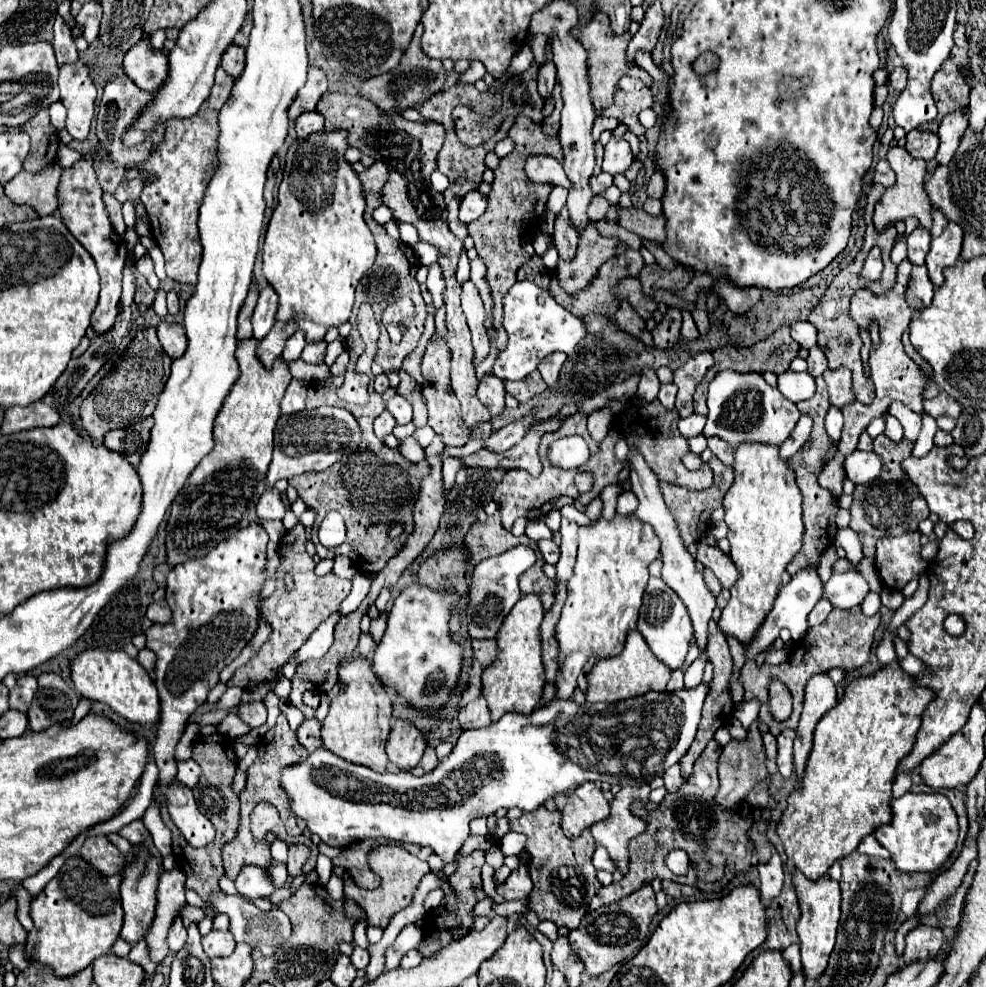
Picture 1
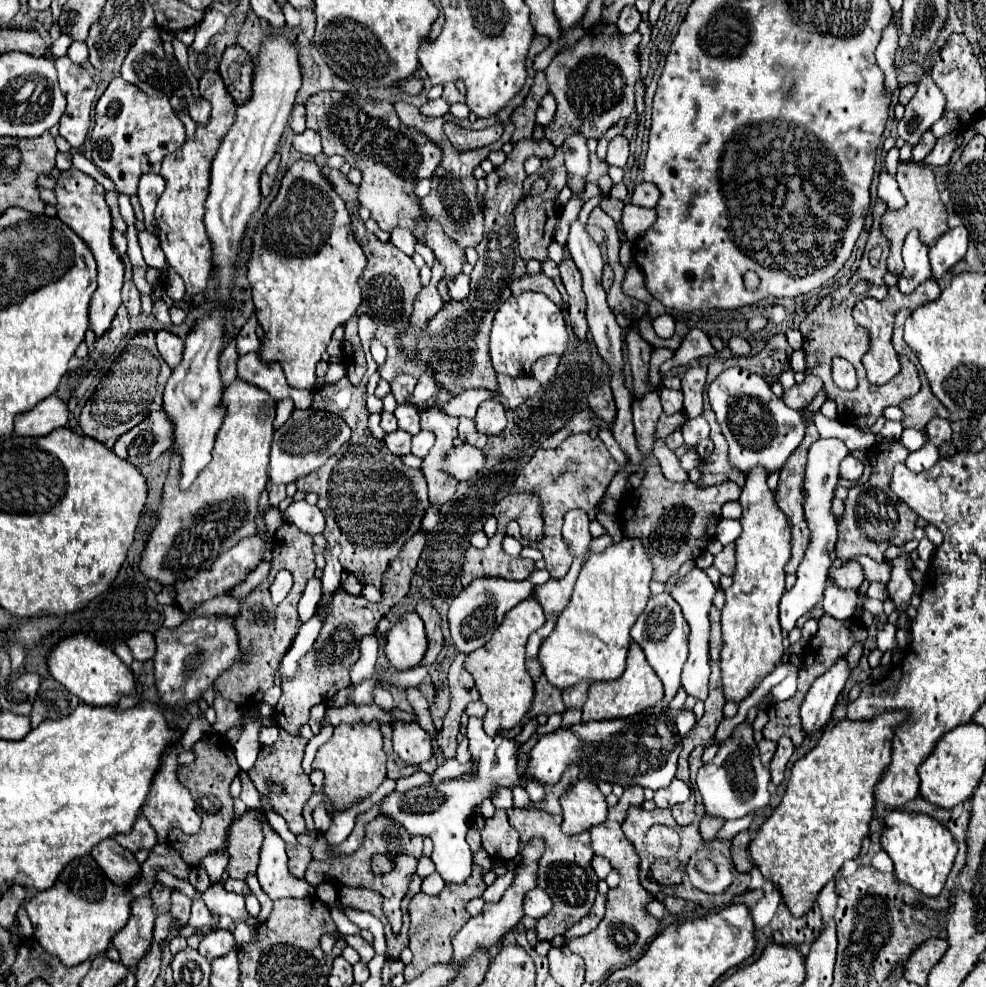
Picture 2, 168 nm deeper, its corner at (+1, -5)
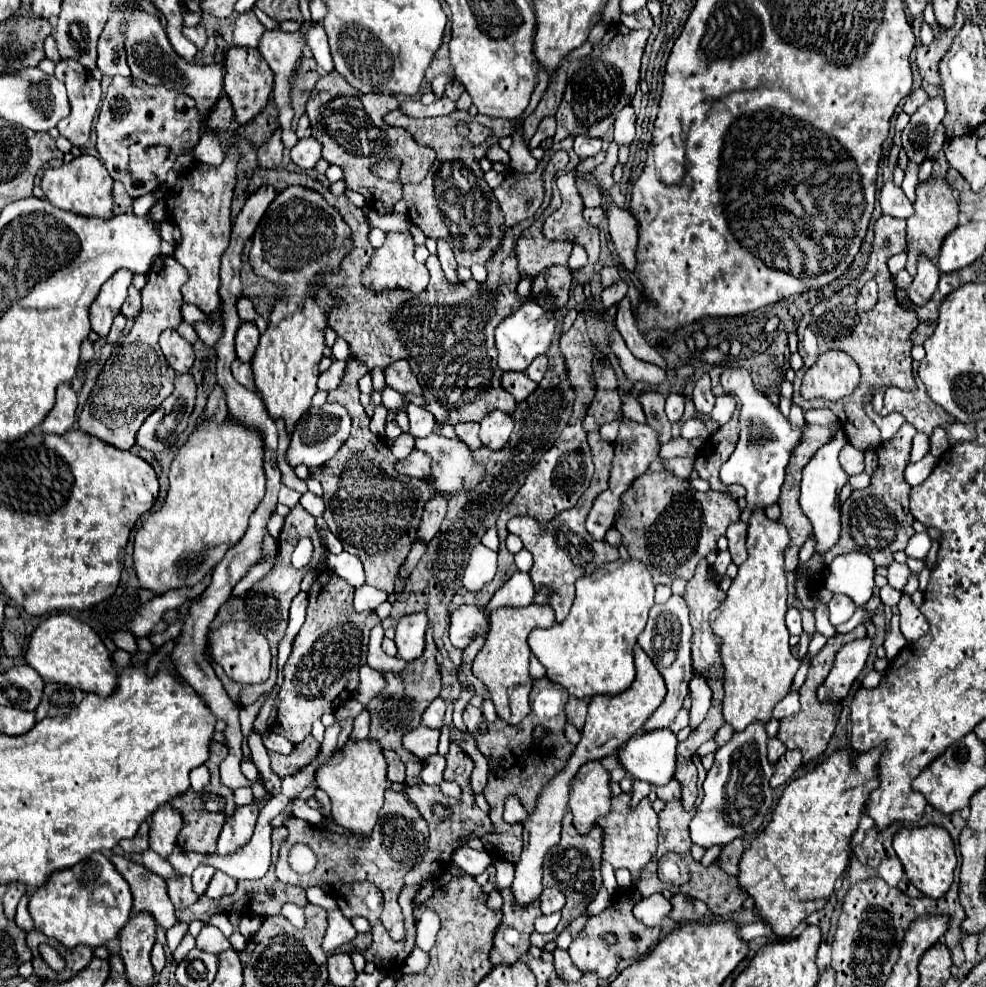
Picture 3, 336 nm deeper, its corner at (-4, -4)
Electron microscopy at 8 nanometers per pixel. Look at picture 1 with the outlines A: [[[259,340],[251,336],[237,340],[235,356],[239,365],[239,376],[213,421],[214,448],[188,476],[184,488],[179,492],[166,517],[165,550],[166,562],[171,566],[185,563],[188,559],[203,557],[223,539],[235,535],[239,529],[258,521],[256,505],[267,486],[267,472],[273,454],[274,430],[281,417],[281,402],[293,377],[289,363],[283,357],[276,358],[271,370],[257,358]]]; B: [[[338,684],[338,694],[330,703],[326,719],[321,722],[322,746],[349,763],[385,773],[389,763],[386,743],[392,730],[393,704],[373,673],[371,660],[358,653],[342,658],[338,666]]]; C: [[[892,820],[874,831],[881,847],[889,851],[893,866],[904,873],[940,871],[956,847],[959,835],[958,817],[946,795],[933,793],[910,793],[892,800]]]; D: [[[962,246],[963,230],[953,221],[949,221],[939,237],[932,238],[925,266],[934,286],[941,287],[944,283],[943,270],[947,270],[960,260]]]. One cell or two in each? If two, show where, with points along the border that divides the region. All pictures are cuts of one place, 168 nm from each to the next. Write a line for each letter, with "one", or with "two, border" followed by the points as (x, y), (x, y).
A: one
B: one
C: one
D: one

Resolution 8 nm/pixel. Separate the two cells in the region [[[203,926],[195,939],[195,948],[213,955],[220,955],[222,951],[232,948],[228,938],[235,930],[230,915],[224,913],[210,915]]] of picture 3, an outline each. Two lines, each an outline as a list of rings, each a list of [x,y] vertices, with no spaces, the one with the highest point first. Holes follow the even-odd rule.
[[[228,914],[210,915],[209,920],[204,922],[204,924],[218,927],[224,933],[225,937],[228,938],[235,932],[234,926],[231,924],[230,915]]]
[[[205,924],[203,926],[195,939],[195,948],[213,955],[220,955],[222,951],[232,948],[221,929]]]

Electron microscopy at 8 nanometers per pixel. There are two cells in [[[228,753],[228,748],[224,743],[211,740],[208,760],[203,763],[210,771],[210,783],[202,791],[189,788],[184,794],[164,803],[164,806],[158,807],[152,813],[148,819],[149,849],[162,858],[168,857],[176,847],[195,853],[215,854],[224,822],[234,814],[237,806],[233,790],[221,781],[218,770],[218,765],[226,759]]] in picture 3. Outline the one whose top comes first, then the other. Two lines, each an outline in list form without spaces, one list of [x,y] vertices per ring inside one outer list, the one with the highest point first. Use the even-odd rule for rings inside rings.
[[[211,740],[208,760],[203,763],[210,771],[210,783],[202,791],[194,791],[194,789],[189,788],[184,794],[169,801],[173,804],[174,809],[180,811],[184,817],[184,827],[177,835],[177,847],[179,849],[201,854],[215,854],[224,822],[234,814],[237,806],[234,801],[233,790],[230,790],[221,781],[218,770],[218,765],[226,759],[228,753],[228,748],[224,743],[216,743],[216,741]]]
[[[166,802],[158,807],[148,819],[149,849],[166,858],[177,847],[177,835],[184,827],[182,813],[174,809],[173,804]]]

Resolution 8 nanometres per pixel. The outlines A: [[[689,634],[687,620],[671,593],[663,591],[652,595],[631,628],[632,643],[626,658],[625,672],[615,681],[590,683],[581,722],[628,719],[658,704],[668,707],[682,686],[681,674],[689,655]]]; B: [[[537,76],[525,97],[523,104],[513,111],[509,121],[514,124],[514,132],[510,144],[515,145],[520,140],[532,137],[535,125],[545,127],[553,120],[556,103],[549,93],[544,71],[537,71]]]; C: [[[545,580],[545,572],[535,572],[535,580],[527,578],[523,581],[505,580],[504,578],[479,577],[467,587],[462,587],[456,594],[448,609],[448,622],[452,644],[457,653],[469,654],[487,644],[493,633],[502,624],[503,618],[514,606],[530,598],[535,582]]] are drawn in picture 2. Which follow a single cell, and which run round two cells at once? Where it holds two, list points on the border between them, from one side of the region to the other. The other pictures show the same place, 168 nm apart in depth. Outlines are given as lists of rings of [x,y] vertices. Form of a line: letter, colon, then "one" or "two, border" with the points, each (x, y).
A: two, border (632, 643), (635, 642), (638, 645), (646, 662), (662, 684), (663, 696), (661, 703)
B: two, border (548, 92), (539, 102), (535, 111), (536, 123)
C: one

